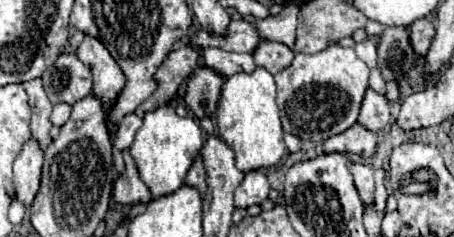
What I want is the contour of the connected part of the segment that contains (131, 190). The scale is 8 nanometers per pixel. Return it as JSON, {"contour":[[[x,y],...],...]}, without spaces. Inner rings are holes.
{"contour":[[[126,149],[122,151],[122,155],[124,155],[124,161],[126,161],[126,171],[114,183],[114,197],[124,199],[124,201],[144,201],[144,199],[148,199],[150,191],[144,185],[144,181],[140,179],[132,155]]]}

